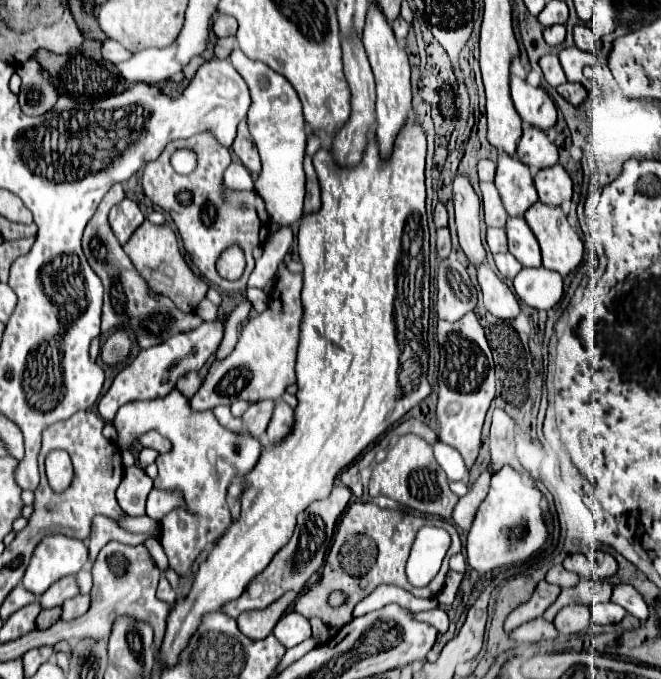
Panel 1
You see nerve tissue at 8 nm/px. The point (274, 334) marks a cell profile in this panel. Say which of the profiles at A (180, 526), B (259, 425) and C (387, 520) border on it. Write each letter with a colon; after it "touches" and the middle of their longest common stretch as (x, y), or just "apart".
A: touches (197, 410)
B: touches (262, 399)
C: apart

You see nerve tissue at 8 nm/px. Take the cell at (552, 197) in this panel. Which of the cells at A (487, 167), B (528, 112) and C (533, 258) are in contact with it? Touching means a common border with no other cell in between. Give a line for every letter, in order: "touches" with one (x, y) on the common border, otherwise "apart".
A: apart
B: apart
C: apart

